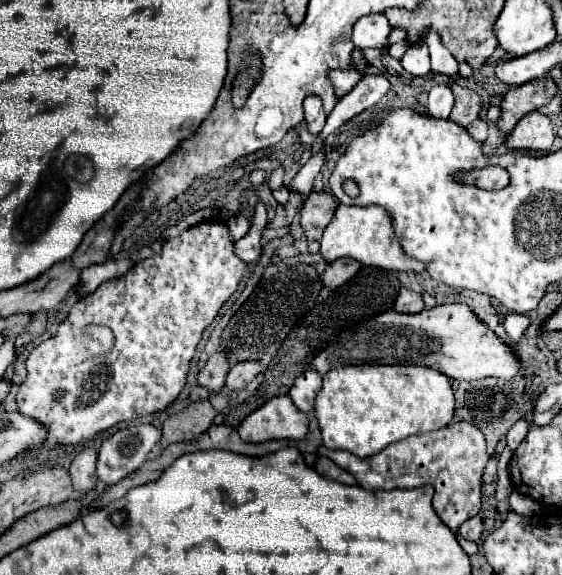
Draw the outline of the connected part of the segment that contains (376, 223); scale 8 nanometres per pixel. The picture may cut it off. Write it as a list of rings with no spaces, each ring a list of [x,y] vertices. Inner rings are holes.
[[[340,204],[336,208],[336,214],[334,214],[332,222],[324,230],[320,254],[328,262],[334,262],[338,258],[354,258],[354,260],[358,260],[362,264],[378,266],[378,268],[384,268],[384,270],[388,271],[422,272],[426,270],[426,264],[404,254],[396,234],[394,234],[392,218],[380,206],[358,208],[358,206],[344,206],[344,204]]]

